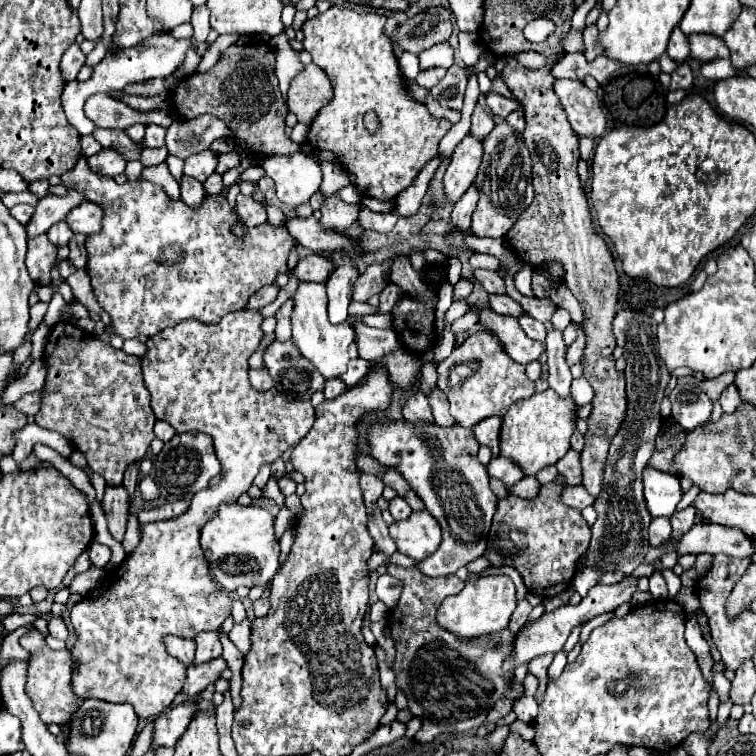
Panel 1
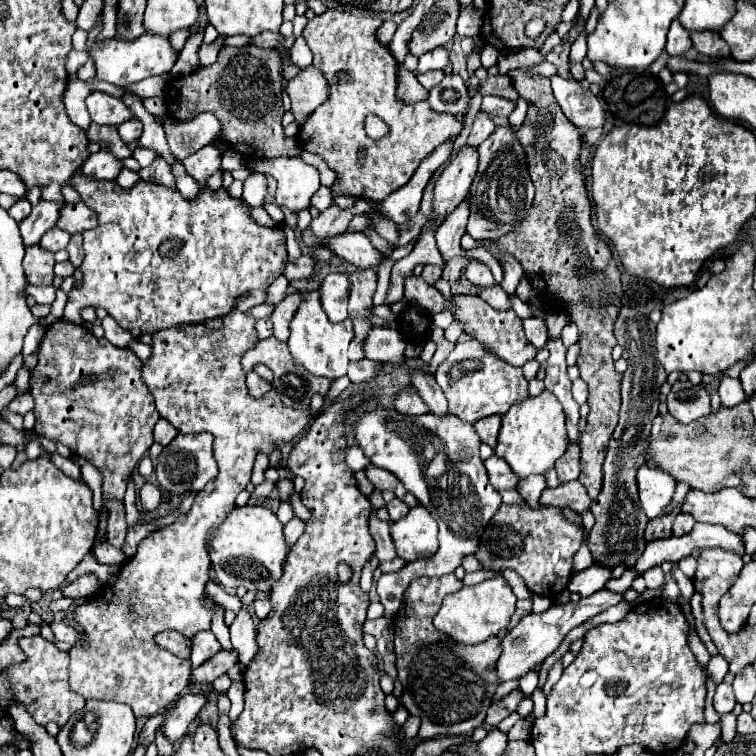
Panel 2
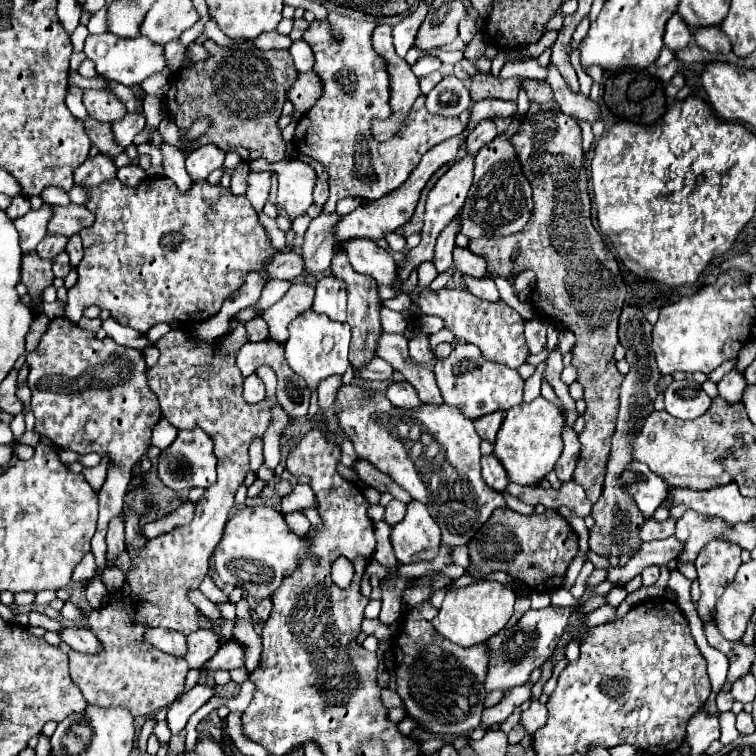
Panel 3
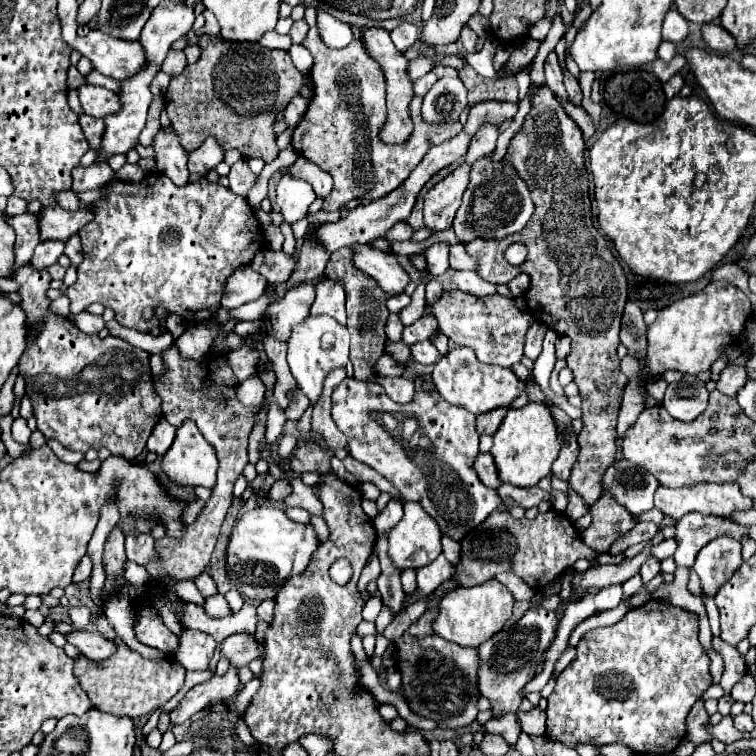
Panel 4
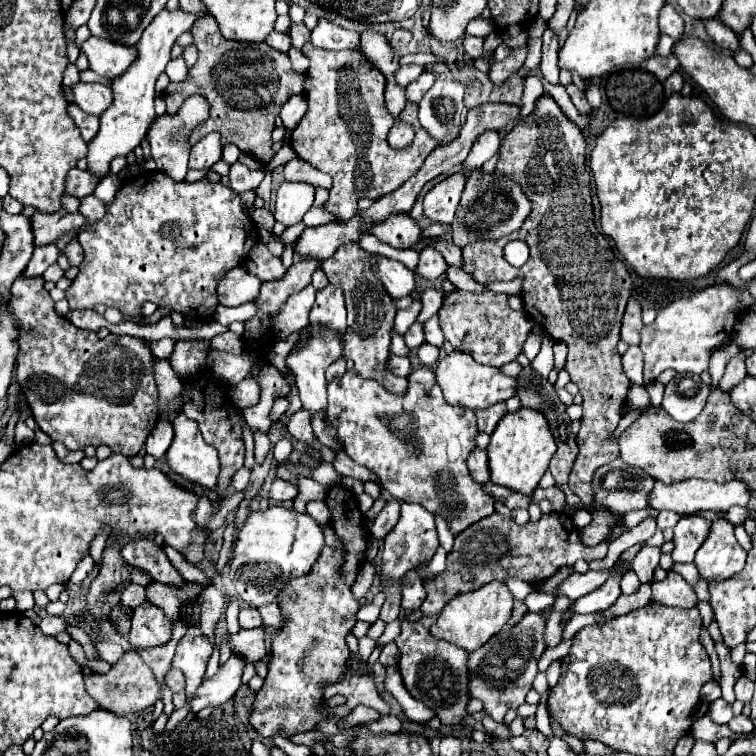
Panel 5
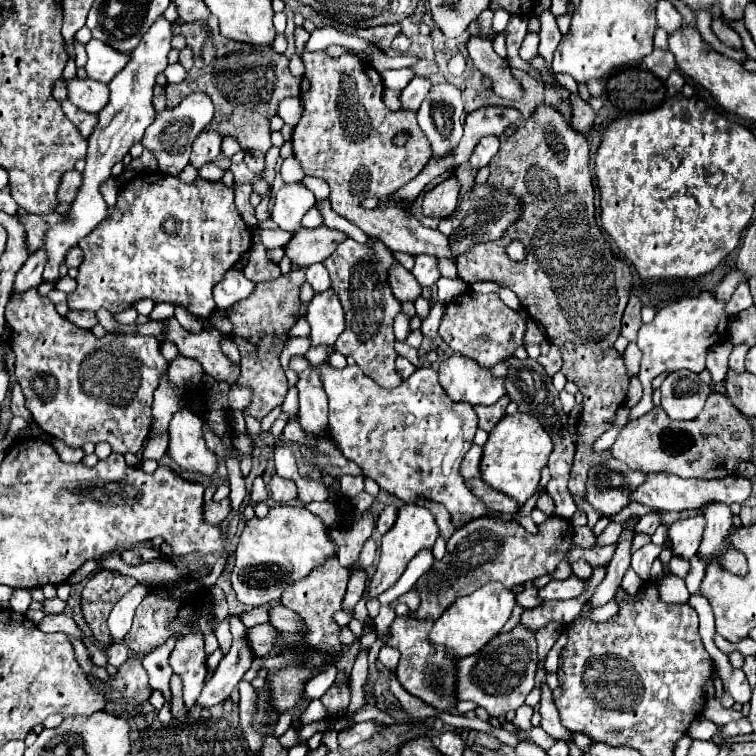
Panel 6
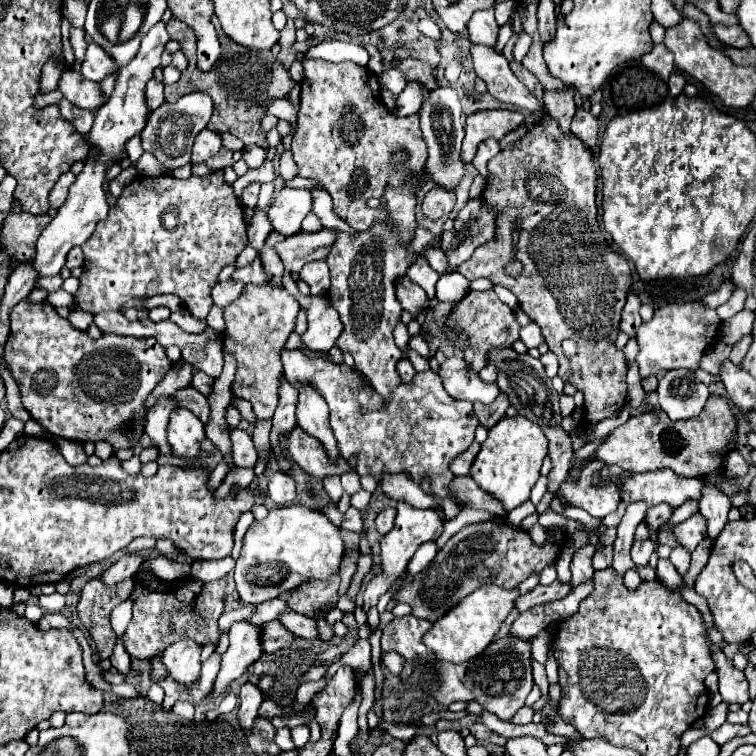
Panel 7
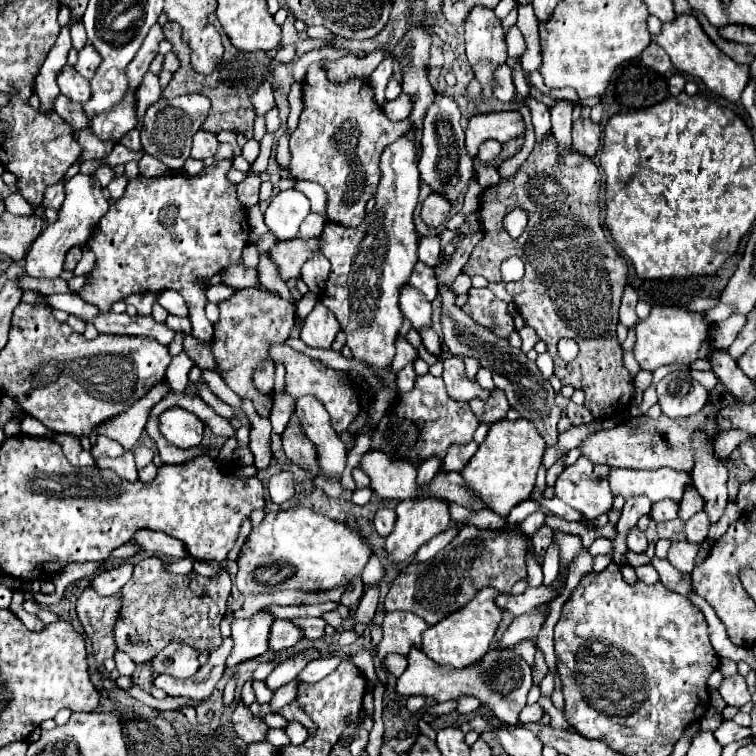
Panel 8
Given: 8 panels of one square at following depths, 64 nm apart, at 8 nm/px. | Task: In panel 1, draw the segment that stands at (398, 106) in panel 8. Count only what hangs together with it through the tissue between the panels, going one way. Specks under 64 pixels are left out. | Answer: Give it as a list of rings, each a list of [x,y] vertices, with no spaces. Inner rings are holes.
[[[428,68],[428,70],[422,70],[418,76],[416,76],[416,82],[424,88],[434,88],[440,80],[444,78],[444,68]]]

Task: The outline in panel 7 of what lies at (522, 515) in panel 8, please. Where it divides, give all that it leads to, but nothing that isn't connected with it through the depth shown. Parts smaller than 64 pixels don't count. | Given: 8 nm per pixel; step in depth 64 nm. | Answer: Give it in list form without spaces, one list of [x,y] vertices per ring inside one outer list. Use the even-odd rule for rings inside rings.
[[[528,500],[508,513],[506,516],[506,523],[513,526],[519,526],[525,517],[535,512],[535,505]]]

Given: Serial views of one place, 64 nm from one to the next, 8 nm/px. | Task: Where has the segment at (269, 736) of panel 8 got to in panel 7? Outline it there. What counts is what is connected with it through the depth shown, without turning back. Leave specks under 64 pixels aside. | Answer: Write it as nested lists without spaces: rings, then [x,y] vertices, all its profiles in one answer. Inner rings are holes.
[[[280,728],[280,730],[276,730],[274,742],[276,742],[282,750],[292,750],[292,748],[294,748],[294,742],[292,742],[292,738],[290,738],[290,728]]]

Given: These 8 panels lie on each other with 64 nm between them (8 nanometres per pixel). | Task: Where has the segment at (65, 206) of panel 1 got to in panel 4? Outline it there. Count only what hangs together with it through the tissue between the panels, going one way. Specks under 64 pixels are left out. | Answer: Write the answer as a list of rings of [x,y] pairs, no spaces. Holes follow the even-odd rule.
[[[20,214],[20,216],[6,216],[8,226],[16,232],[16,268],[12,268],[12,274],[16,274],[18,268],[30,262],[32,252],[36,248],[38,240],[38,216],[32,214]]]

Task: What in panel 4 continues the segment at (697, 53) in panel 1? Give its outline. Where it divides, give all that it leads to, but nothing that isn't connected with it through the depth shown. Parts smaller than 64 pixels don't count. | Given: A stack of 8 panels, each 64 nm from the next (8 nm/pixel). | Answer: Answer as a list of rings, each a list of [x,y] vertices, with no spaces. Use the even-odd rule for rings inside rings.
[[[718,22],[704,24],[702,26],[702,38],[716,52],[730,52],[736,48],[736,40],[732,40],[732,34],[724,26],[720,26]]]

